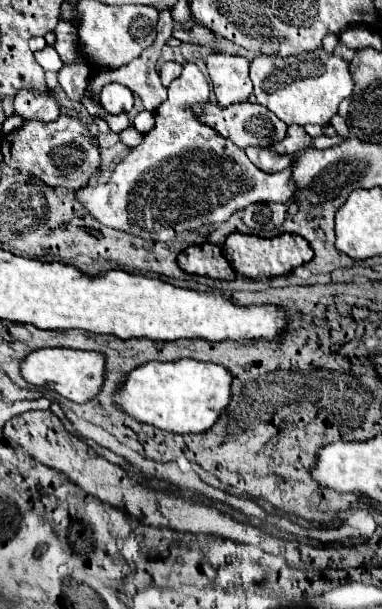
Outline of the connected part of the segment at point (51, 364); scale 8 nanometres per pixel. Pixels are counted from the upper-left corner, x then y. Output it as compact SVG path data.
M44 347L32 351L28 357L24 357L24 361L20 361L20 373L30 385L48 387L74 403L86 403L100 391L104 379L104 355L98 351Z

